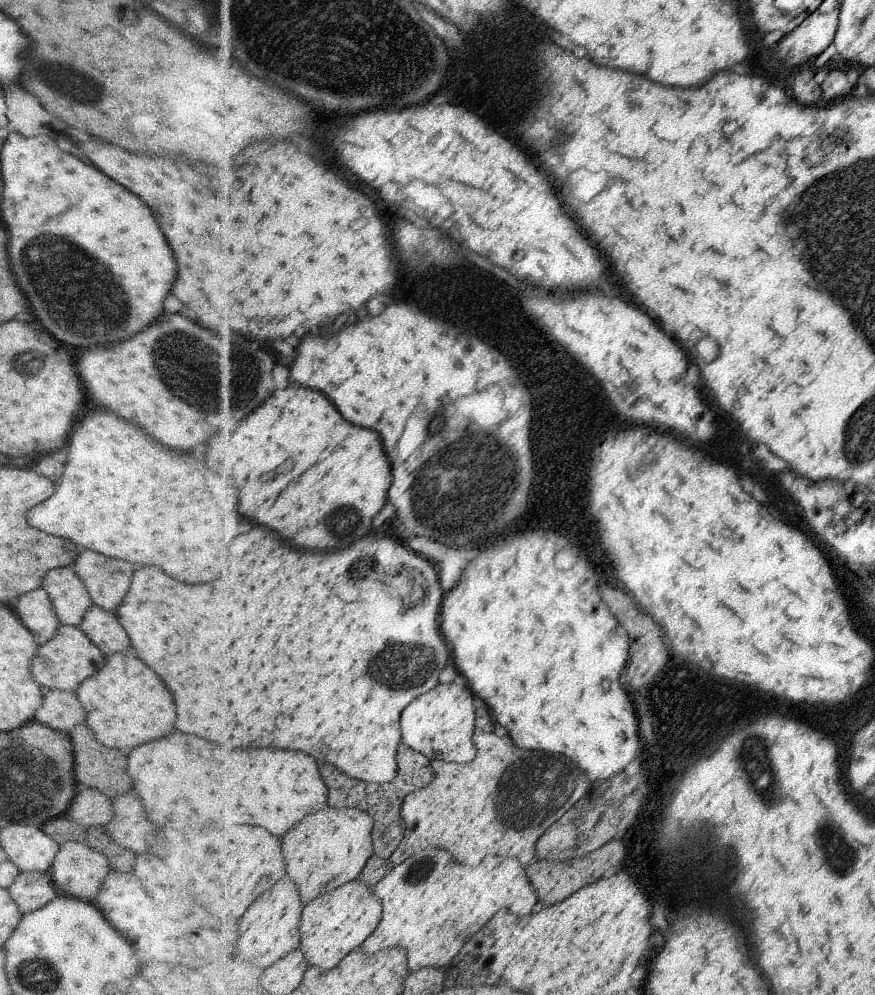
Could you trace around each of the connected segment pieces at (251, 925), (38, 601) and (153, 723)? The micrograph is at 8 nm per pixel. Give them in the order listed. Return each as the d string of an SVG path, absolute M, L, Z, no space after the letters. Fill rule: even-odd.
M290 877L282 879L272 890L260 896L258 902L242 918L242 928L239 930L242 932L239 940L240 952L253 961L254 965L267 969L300 949L305 906L298 883Z
M42 587L21 596L12 604L12 608L23 625L32 631L38 646L48 642L61 625L50 597Z
M132 648L107 657L100 672L84 680L76 693L86 710L84 722L104 746L129 753L144 742L168 736L174 730L176 710L172 694L158 674L140 662Z

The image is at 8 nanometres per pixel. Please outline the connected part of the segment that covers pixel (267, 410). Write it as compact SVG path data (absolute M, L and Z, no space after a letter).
M296 384L286 390L276 390L276 394L260 410L256 410L256 414L248 416L232 436L214 436L210 440L210 448L206 450L206 466L220 470L220 474L228 474L230 470L230 474L236 476L236 482L240 482L240 490L252 490L252 486L260 488L258 494L252 490L252 496L244 496L248 500L242 502L248 504L240 502L240 510L246 512L250 520L270 526L272 530L286 530L286 534L280 532L284 538L292 540L296 546L312 550L346 548L366 536L372 528L374 516L386 506L388 490L394 482L384 440L380 450L380 432L362 430L360 426L348 422L322 392Z

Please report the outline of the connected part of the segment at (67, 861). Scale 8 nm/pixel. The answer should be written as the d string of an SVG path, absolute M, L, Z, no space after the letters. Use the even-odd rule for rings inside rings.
M66 841L59 845L58 854L49 873L59 894L92 902L110 871L108 860L102 852L88 847L85 842Z

